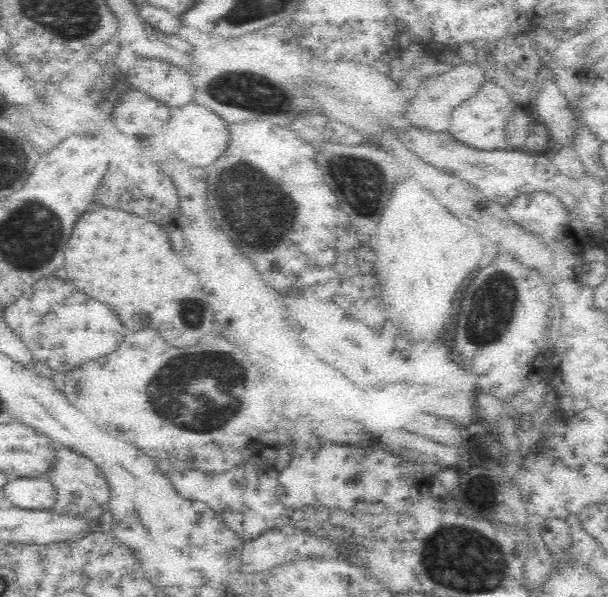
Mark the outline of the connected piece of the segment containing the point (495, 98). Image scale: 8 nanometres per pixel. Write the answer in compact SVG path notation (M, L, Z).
M487 82L471 97L455 107L446 131L451 134L453 140L479 151L508 149L510 143L505 139L505 125L511 111L513 111L513 105L517 104L513 98L513 95L495 82Z

